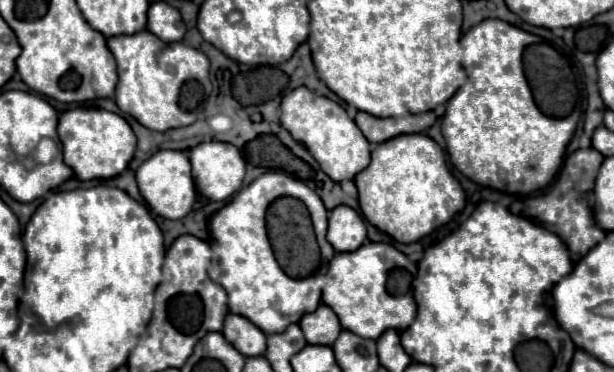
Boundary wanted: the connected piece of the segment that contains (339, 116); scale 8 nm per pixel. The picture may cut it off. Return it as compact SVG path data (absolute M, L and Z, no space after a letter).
M297 87L283 97L279 121L295 141L307 147L307 151L319 163L321 171L335 183L353 179L361 169L369 165L369 141L361 137L361 131L357 125L353 125L353 119L347 115L347 111L339 103L321 97L307 87Z

